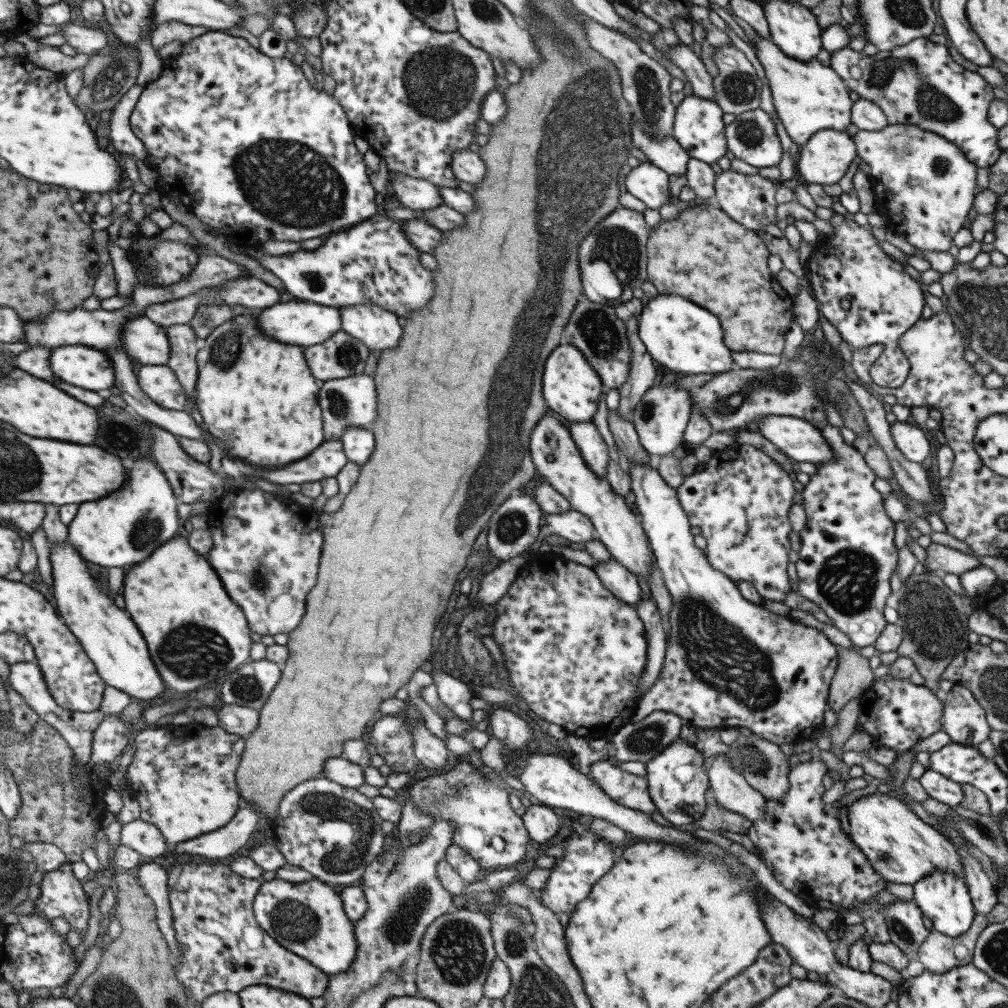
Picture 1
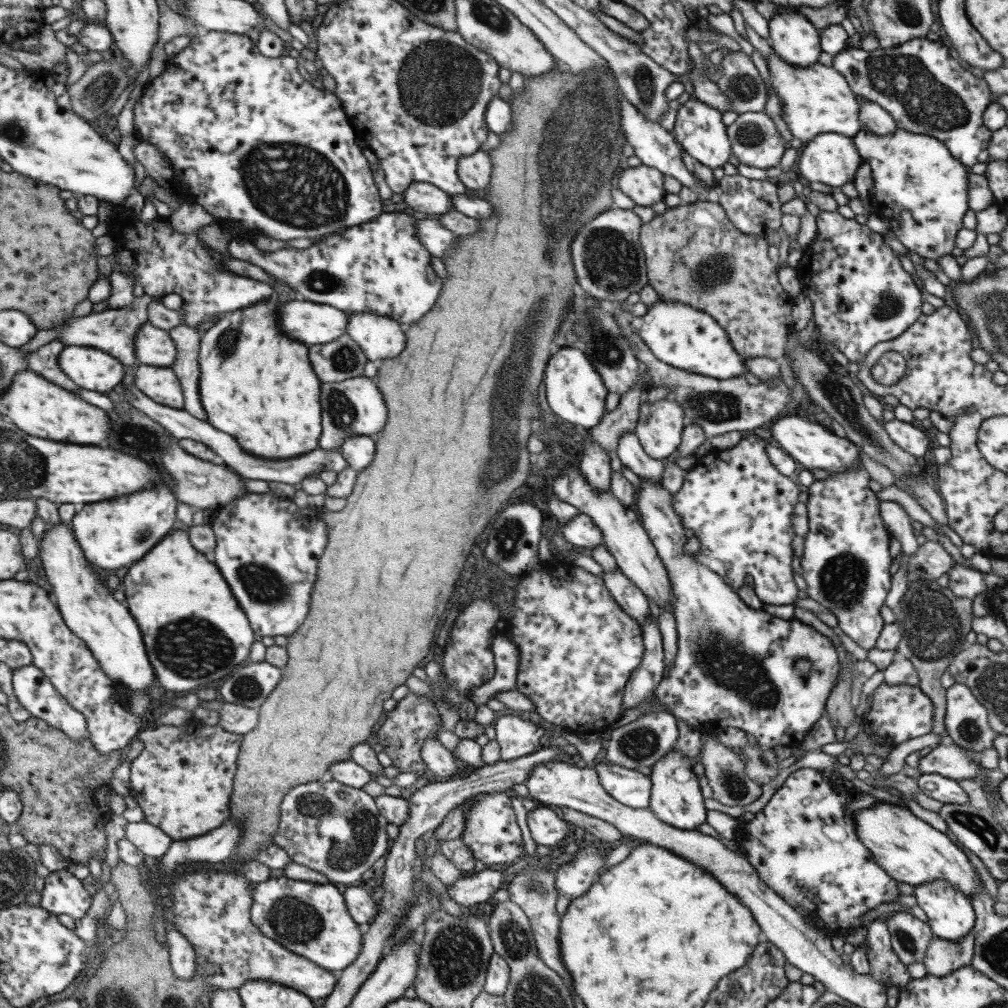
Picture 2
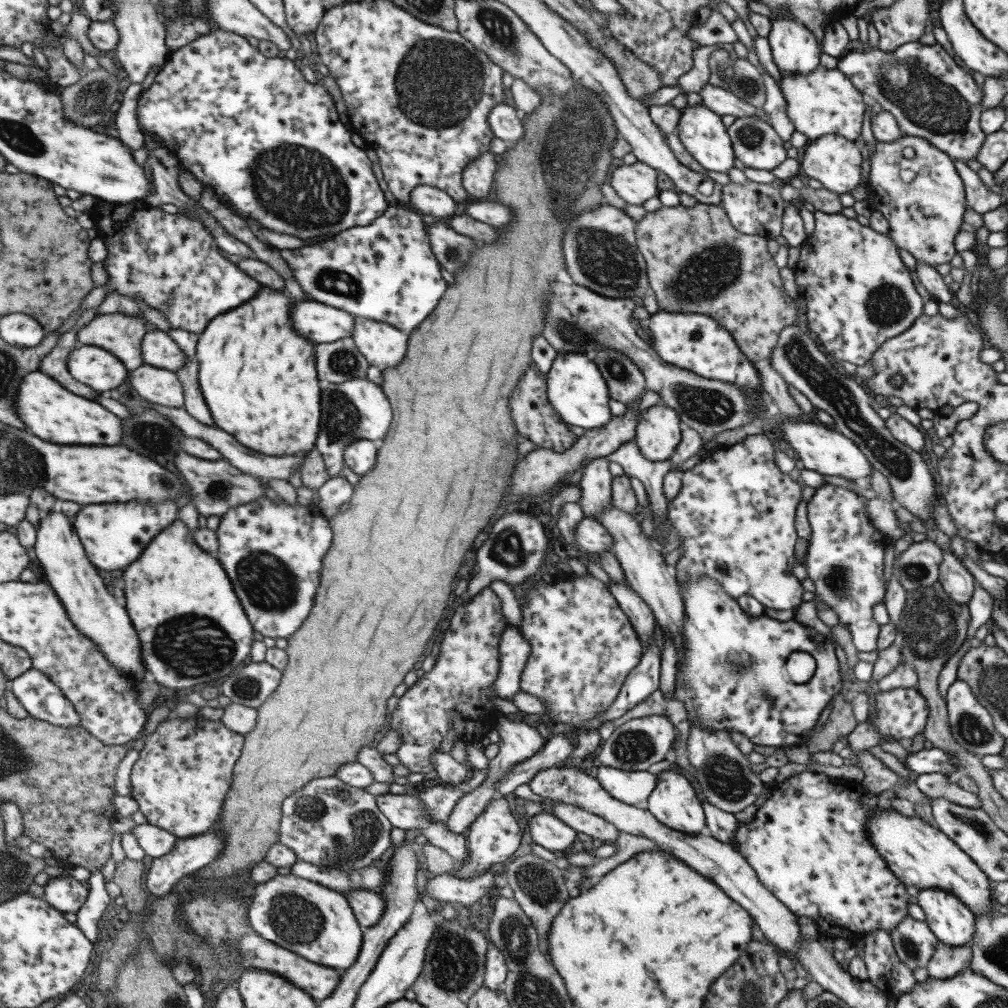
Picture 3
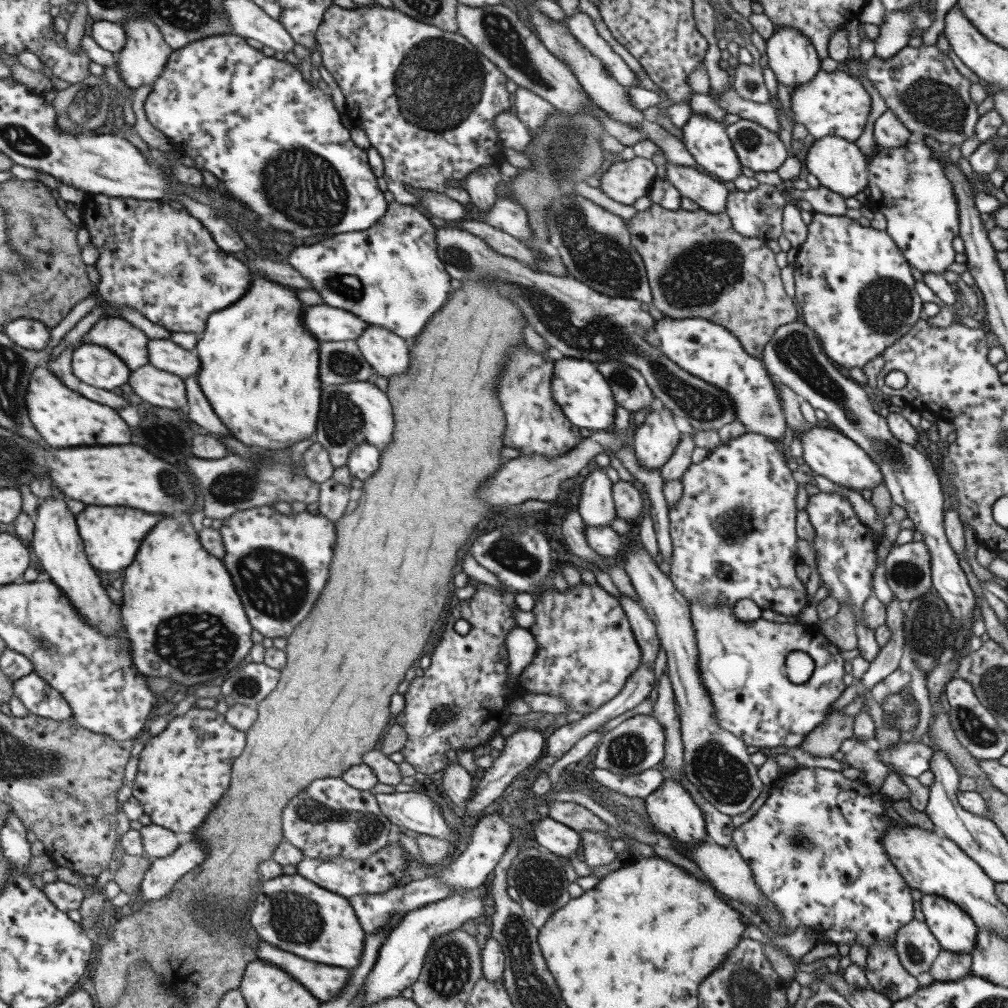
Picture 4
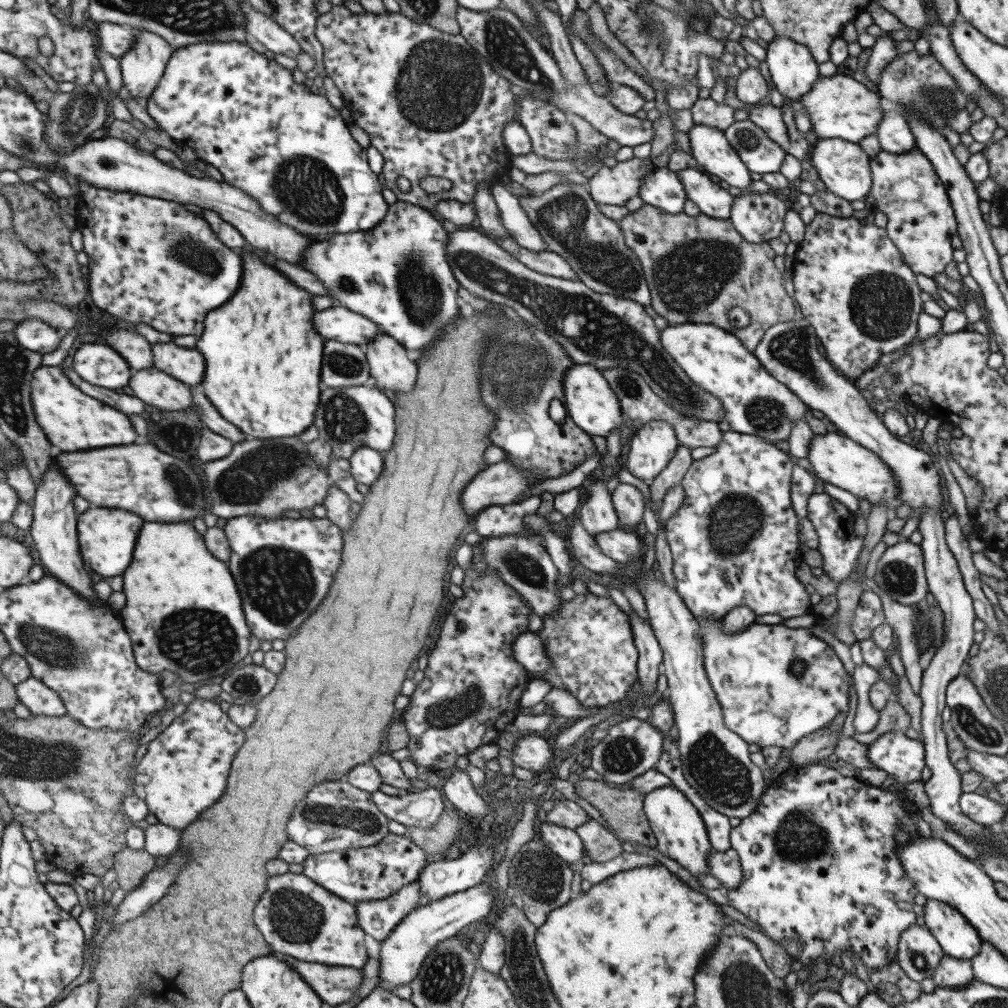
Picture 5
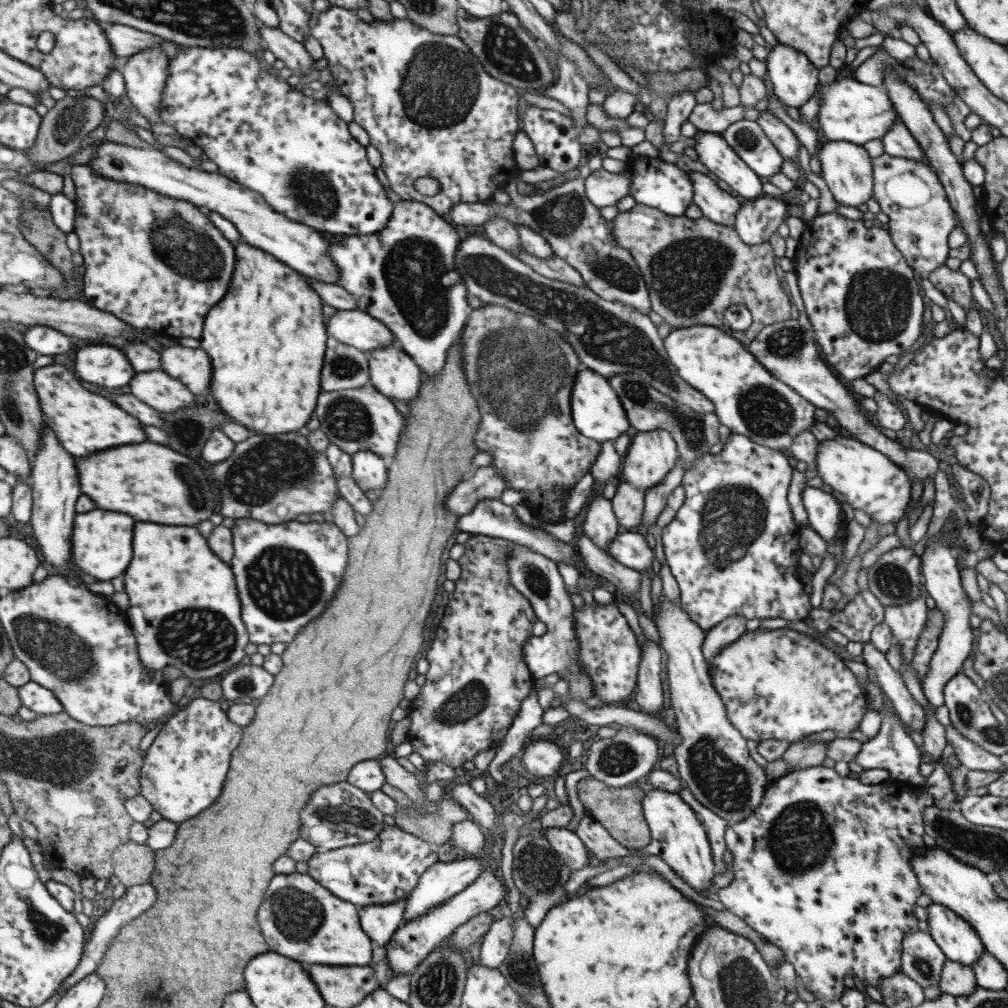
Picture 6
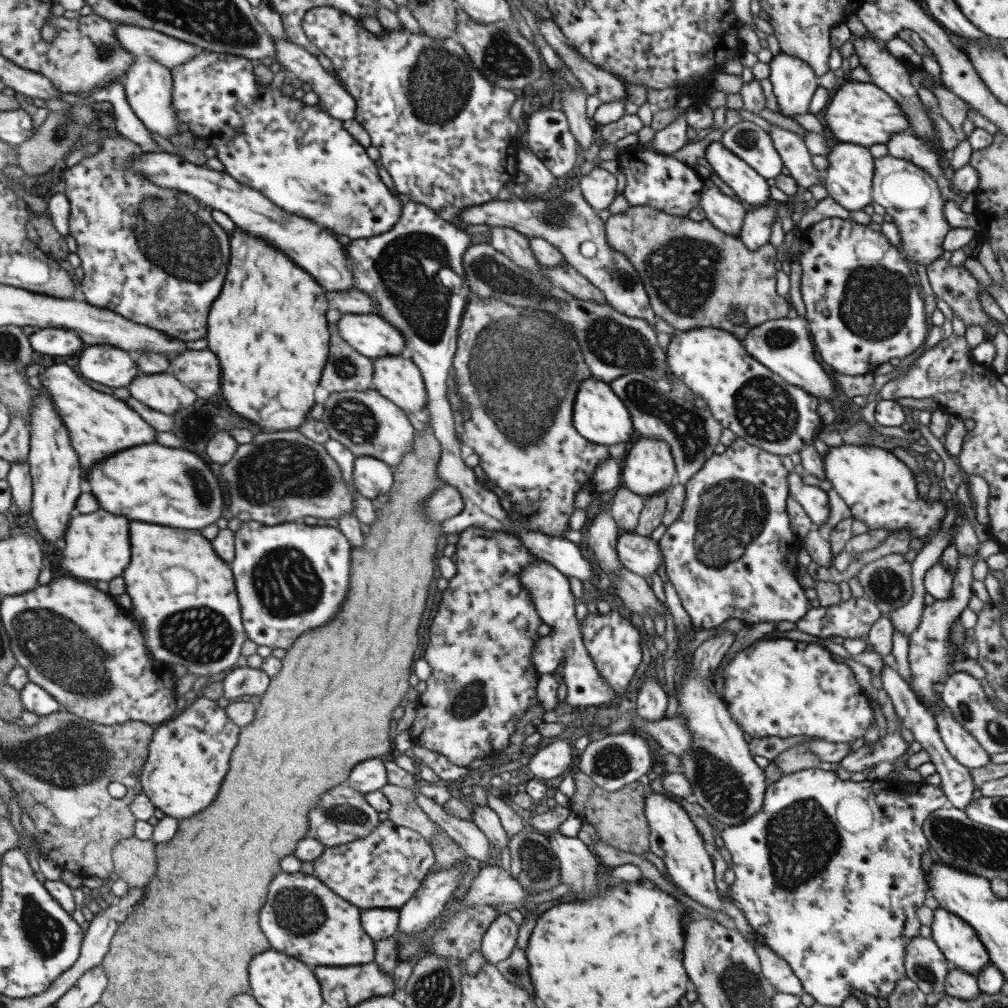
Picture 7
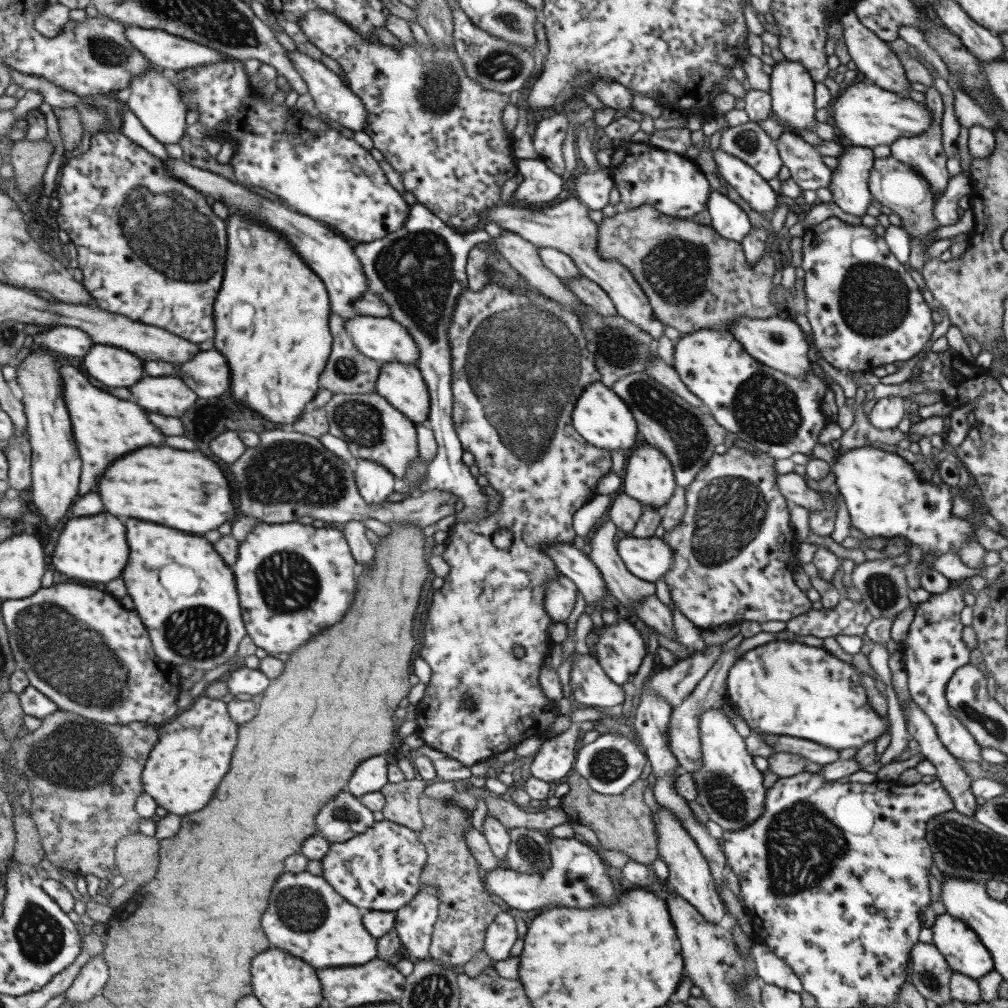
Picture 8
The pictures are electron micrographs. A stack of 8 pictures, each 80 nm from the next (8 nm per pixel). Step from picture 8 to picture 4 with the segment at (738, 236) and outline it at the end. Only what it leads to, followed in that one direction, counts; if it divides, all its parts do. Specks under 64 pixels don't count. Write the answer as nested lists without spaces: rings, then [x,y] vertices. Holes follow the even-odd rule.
[[[666,165],[666,179],[683,198],[697,204],[698,209],[709,214],[723,214],[728,191],[720,180],[713,180],[704,171],[685,165]]]

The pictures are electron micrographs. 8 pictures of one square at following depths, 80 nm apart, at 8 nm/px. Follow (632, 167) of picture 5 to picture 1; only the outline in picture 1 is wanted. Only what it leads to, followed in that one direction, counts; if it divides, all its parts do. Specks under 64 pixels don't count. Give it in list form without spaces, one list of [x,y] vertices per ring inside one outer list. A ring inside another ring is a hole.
[[[639,163],[633,167],[623,180],[625,192],[641,201],[645,208],[658,210],[671,198],[667,185],[666,172],[651,163]]]

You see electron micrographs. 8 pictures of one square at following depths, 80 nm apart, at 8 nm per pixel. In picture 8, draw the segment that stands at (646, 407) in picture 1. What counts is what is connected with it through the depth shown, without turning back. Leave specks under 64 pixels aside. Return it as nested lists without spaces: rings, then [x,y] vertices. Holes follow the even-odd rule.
[[[643,443],[627,458],[623,486],[619,492],[634,498],[644,507],[663,508],[675,490],[672,464],[657,448]]]

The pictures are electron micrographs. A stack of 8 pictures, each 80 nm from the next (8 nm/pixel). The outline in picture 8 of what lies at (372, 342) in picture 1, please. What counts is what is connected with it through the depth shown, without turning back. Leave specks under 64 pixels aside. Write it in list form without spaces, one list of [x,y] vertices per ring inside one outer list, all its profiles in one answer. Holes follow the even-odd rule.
[[[400,362],[381,363],[378,364],[378,368],[379,372],[374,384],[375,392],[412,423],[424,422],[425,424],[428,417],[429,393],[418,368]]]

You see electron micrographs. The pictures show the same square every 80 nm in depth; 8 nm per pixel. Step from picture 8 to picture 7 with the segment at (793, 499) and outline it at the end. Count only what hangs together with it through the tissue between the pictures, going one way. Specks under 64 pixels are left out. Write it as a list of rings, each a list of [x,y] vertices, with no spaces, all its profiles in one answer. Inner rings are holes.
[[[793,470],[787,475],[788,495],[790,494],[803,508],[814,528],[824,524],[829,516],[826,492],[811,480],[801,479]]]

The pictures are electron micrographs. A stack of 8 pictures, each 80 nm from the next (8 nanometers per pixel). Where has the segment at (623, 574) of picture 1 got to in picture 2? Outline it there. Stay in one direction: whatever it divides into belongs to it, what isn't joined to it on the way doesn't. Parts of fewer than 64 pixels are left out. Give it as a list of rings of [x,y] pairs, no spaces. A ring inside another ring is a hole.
[[[619,569],[603,572],[603,576],[600,578],[611,598],[614,598],[614,602],[642,629],[650,612],[647,598],[643,596],[641,590],[631,584]]]

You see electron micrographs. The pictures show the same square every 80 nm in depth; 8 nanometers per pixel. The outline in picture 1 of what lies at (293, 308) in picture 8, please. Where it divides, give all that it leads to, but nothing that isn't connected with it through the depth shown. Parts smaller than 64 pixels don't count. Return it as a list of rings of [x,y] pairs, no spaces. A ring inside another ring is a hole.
[[[247,310],[243,314],[226,320],[223,324],[214,328],[207,338],[202,340],[199,345],[199,350],[196,352],[195,360],[197,367],[197,378],[194,384],[194,406],[198,410],[198,415],[201,416],[203,426],[212,438],[220,440],[224,450],[228,452],[228,456],[232,458],[238,458],[243,460],[247,464],[253,464],[259,468],[279,468],[285,466],[290,462],[295,462],[304,456],[307,456],[312,450],[315,450],[323,441],[323,427],[322,427],[322,416],[319,406],[317,406],[317,384],[315,384],[315,377],[309,374],[310,370],[305,366],[306,360],[304,359],[302,350],[296,345],[287,345],[273,341],[260,331],[258,324],[256,324],[256,311],[258,310]]]

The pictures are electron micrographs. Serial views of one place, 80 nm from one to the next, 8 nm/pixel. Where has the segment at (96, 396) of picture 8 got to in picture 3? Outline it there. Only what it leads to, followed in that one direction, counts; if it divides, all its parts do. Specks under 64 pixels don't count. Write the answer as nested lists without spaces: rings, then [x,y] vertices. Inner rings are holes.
[[[31,371],[20,382],[19,396],[16,396],[16,413],[25,422],[27,430],[41,440],[53,440],[53,444],[105,444],[113,446],[119,440],[119,418],[107,412],[103,406],[73,396],[55,384],[46,374]]]

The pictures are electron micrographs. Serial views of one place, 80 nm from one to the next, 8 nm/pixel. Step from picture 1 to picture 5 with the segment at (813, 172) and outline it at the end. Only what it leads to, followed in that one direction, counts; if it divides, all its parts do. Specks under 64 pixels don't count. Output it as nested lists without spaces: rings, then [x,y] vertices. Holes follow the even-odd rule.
[[[837,138],[820,139],[811,154],[808,155],[810,165],[817,172],[818,179],[838,198],[849,202],[863,201],[868,195],[871,179],[869,170],[869,157],[861,150],[858,144]]]

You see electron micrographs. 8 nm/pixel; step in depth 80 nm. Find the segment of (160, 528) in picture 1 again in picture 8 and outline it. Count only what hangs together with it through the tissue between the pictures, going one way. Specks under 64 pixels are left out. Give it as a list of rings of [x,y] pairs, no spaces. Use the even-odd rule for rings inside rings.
[[[99,511],[89,516],[78,516],[68,519],[59,532],[51,554],[51,564],[57,572],[85,582],[109,582],[117,578],[127,564],[127,542],[123,522],[115,516]]]

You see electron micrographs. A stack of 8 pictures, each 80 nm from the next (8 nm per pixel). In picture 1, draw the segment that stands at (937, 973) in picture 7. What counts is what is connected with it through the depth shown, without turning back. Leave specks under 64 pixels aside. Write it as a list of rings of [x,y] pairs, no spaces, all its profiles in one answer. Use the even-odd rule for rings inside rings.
[[[896,899],[882,911],[891,941],[908,958],[916,959],[917,949],[929,930],[921,923],[922,912],[913,899]]]

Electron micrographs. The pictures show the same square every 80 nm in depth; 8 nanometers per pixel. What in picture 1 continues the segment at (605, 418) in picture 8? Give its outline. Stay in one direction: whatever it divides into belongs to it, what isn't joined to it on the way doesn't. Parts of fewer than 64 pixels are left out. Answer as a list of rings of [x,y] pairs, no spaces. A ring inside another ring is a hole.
[[[561,343],[548,354],[542,368],[542,399],[562,422],[592,421],[601,391],[600,378],[577,348]]]

